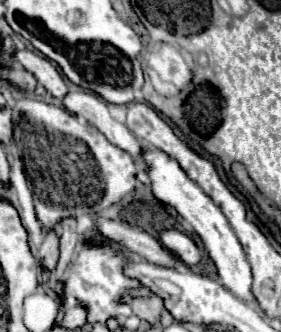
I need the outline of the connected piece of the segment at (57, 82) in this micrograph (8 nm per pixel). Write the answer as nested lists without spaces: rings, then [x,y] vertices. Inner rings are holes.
[[[16,50],[12,54],[12,58],[22,64],[28,72],[32,72],[36,76],[36,80],[46,88],[48,94],[56,96],[56,98],[64,98],[64,94],[68,92],[66,88],[66,82],[60,74],[60,70],[50,62],[46,60],[44,56],[32,52],[32,50]]]

